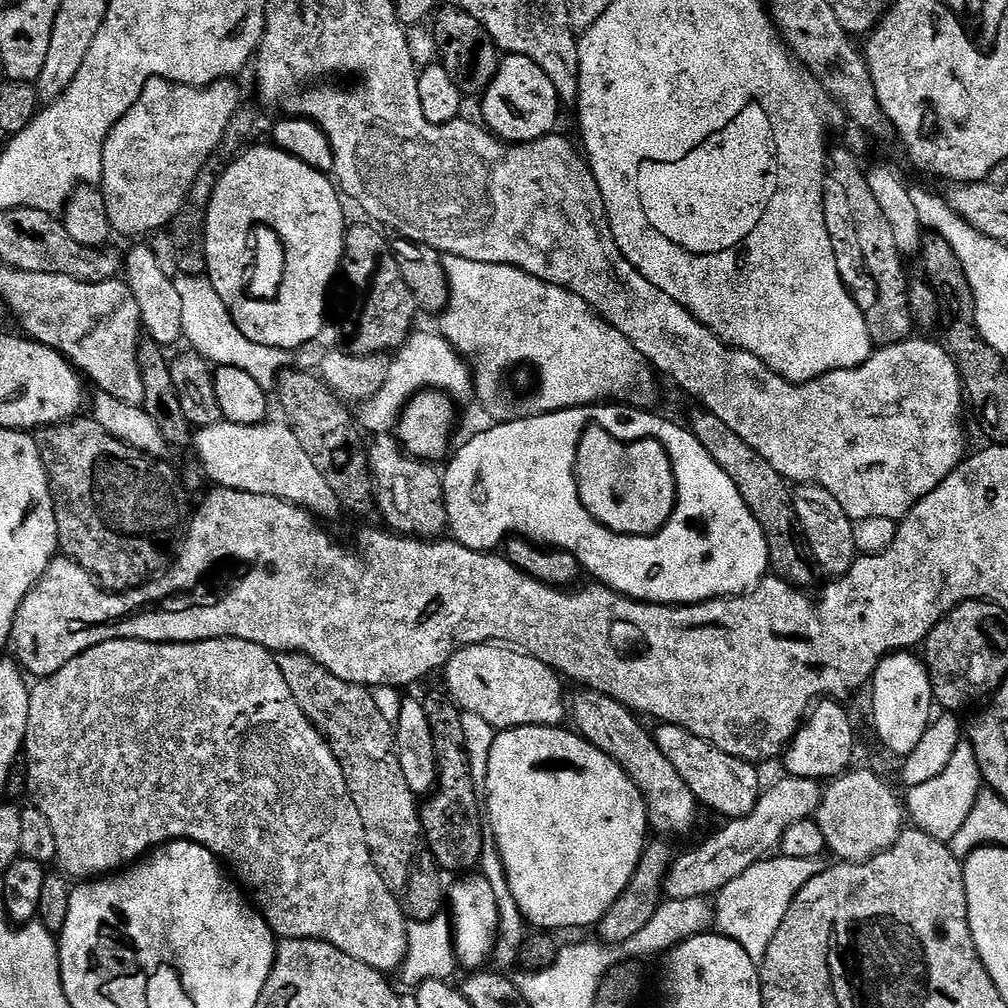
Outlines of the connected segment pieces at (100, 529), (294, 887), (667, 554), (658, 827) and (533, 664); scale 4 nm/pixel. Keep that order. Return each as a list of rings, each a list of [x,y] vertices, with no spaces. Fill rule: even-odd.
[[[73,418],[62,424],[50,424],[41,427],[35,433],[36,444],[42,454],[44,469],[48,471],[48,483],[52,485],[52,501],[54,502],[54,514],[58,522],[58,538],[60,539],[59,551],[69,560],[73,560],[78,566],[82,566],[87,575],[99,582],[109,592],[128,592],[131,588],[139,588],[149,578],[163,573],[169,567],[170,555],[168,551],[181,539],[186,525],[190,520],[190,507],[188,508],[188,496],[182,476],[175,472],[168,464],[163,464],[163,459],[147,456],[145,452],[134,450],[126,442],[114,438],[94,418]]]
[[[230,639],[199,640],[196,644],[111,640],[78,654],[78,658],[66,662],[66,666],[54,675],[37,679],[30,691],[28,729],[22,749],[23,759],[28,761],[26,792],[29,797],[32,795],[31,803],[35,808],[46,814],[50,830],[54,830],[54,843],[58,845],[55,863],[61,864],[69,877],[100,878],[131,865],[151,852],[154,846],[167,844],[169,840],[193,840],[214,853],[234,876],[236,871],[239,887],[247,893],[277,937],[325,940],[350,954],[350,958],[385,974],[395,973],[403,964],[408,952],[408,924],[401,901],[397,893],[390,891],[386,882],[382,882],[382,874],[378,874],[374,866],[366,846],[366,830],[362,830],[362,818],[358,818],[358,806],[354,806],[350,798],[338,758],[334,758],[327,740],[313,726],[310,718],[302,714],[298,702],[294,702],[294,694],[290,694],[290,686],[286,686],[286,678],[282,678],[276,656],[268,649],[254,642]]]
[[[567,408],[561,412],[547,412],[544,416],[531,416],[525,420],[515,420],[509,424],[493,423],[492,428],[485,432],[480,432],[477,436],[472,436],[460,449],[451,453],[447,461],[448,469],[443,469],[444,477],[444,502],[446,504],[446,514],[448,515],[448,527],[450,529],[451,539],[456,543],[466,546],[475,552],[492,552],[499,549],[504,541],[513,536],[523,536],[524,539],[532,541],[534,544],[542,544],[550,548],[560,548],[563,552],[568,552],[580,563],[581,569],[585,573],[592,575],[593,581],[605,584],[607,588],[613,588],[616,592],[621,592],[631,600],[644,600],[647,604],[670,604],[679,606],[681,604],[701,604],[703,600],[719,600],[725,596],[738,596],[741,592],[748,591],[749,588],[759,584],[769,571],[768,567],[768,547],[766,538],[762,534],[762,526],[754,518],[752,511],[742,502],[738,494],[738,486],[730,482],[730,478],[720,469],[718,462],[710,458],[710,454],[702,446],[702,442],[695,440],[691,431],[687,427],[679,428],[680,424],[673,422],[666,428],[660,427],[656,432],[662,438],[662,446],[665,447],[666,454],[673,466],[673,476],[676,479],[676,505],[673,506],[673,512],[669,520],[654,533],[646,536],[627,536],[624,533],[615,533],[608,529],[590,514],[589,510],[582,504],[582,498],[579,497],[578,482],[576,481],[576,455],[578,446],[581,445],[582,434],[585,434],[588,427],[598,426],[596,422],[590,420],[586,414],[586,408]]]
[[[581,687],[579,691],[573,696],[571,693],[570,696],[570,720],[576,723],[575,731],[594,746],[598,746],[598,750],[602,750],[602,754],[614,758],[614,762],[618,762],[618,766],[622,766],[622,770],[626,770],[626,774],[634,782],[634,786],[638,786],[638,790],[642,794],[644,805],[648,811],[651,831],[656,834],[690,831],[696,824],[696,808],[698,809],[696,795],[692,793],[690,786],[686,786],[686,782],[682,782],[682,777],[678,774],[678,770],[674,770],[674,766],[666,758],[666,754],[662,754],[662,750],[658,750],[653,733],[649,729],[647,732],[640,725],[641,717],[637,713],[631,712],[622,702],[601,692],[596,692],[592,688]]]
[[[496,642],[475,644],[454,653],[448,659],[443,669],[442,677],[448,683],[447,695],[455,700],[457,705],[465,712],[473,712],[486,722],[490,722],[497,730],[510,728],[554,728],[565,723],[566,720],[566,692],[561,677],[550,666],[543,664],[538,658],[527,656],[511,646],[501,646]]]

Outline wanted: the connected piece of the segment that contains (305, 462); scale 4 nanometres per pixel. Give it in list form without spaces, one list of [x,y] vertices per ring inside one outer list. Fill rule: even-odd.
[[[221,422],[199,429],[194,436],[194,449],[196,448],[196,456],[200,459],[201,466],[204,467],[203,475],[205,477],[208,475],[210,479],[216,480],[212,482],[221,488],[233,488],[250,494],[266,494],[270,498],[278,498],[296,504],[324,522],[338,519],[340,512],[342,513],[340,499],[334,494],[334,490],[330,490],[326,478],[318,474],[318,466],[310,462],[310,454],[302,450],[302,442],[298,442],[294,430],[284,422],[272,423],[242,426]]]

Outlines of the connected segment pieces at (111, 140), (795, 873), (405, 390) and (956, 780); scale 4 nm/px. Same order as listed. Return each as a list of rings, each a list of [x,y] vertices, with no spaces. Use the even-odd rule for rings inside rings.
[[[155,76],[153,80],[148,80],[142,90],[142,94],[134,102],[134,106],[129,112],[108,131],[108,137],[104,143],[104,178],[102,181],[102,191],[106,198],[106,210],[108,211],[108,221],[112,223],[113,233],[124,236],[136,236],[132,238],[144,238],[149,234],[155,234],[167,229],[172,223],[172,219],[182,210],[182,206],[188,201],[188,193],[191,192],[202,166],[214,155],[216,148],[222,142],[222,134],[226,126],[230,126],[230,118],[242,107],[240,92],[235,88],[231,79],[217,80],[215,84],[209,84],[207,88],[191,88],[185,84],[173,84],[171,80],[164,80],[161,76]]]
[[[779,854],[759,860],[757,864],[750,866],[750,870],[738,874],[734,882],[726,882],[724,889],[716,893],[714,897],[715,931],[719,935],[738,942],[738,946],[742,946],[742,950],[746,950],[746,954],[750,954],[752,960],[757,962],[763,960],[798,890],[802,890],[802,886],[806,886],[810,878],[824,871],[826,864],[822,861],[820,856],[786,858]]]
[[[413,331],[408,341],[397,348],[392,356],[390,374],[386,382],[382,382],[382,390],[359,405],[358,424],[365,433],[372,432],[373,437],[389,435],[397,427],[401,412],[408,401],[418,392],[439,390],[447,394],[453,401],[472,400],[474,385],[472,374],[463,356],[450,346],[450,342],[439,331]]]
[[[964,738],[955,747],[954,754],[940,774],[920,786],[907,789],[904,806],[911,823],[921,832],[948,843],[962,828],[963,822],[969,817],[970,810],[978,803],[978,792],[983,787],[983,776],[978,766],[977,756],[971,741]]]

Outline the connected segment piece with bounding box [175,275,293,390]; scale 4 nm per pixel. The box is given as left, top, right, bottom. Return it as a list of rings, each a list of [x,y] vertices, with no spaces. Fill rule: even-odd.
[[[204,276],[175,277],[178,294],[182,298],[182,330],[183,339],[189,340],[191,347],[200,352],[213,365],[234,366],[238,370],[246,370],[258,386],[266,390],[275,389],[281,372],[289,367],[293,353],[282,348],[262,346],[258,342],[250,342],[242,330],[232,321],[230,310],[226,310],[226,302],[218,298],[218,290]]]

